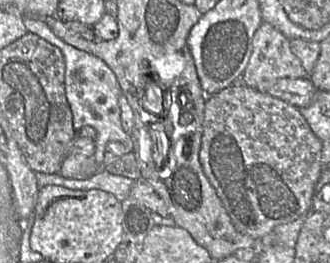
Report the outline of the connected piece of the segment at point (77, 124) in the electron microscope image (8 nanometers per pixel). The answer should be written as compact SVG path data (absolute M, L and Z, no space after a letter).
M28 16L24 18L24 25L28 33L33 33L47 42L59 48L65 58L65 90L66 97L73 114L73 125L78 131L84 126L95 128L95 153L93 157L100 166L104 164L104 153L106 145L111 141L123 142L132 146L133 141L123 129L121 121L121 109L119 99L122 94L118 79L114 71L100 58L88 52L79 50L57 37L44 18Z

